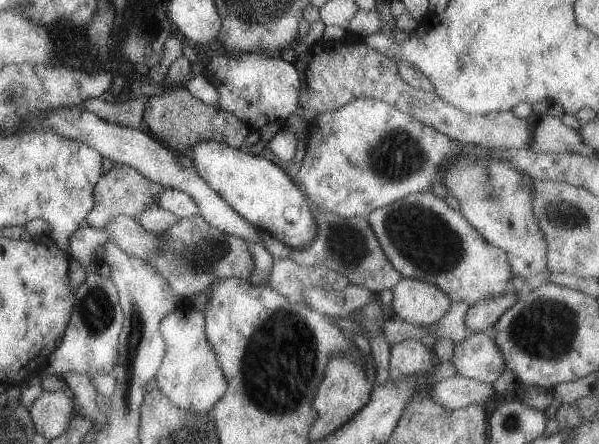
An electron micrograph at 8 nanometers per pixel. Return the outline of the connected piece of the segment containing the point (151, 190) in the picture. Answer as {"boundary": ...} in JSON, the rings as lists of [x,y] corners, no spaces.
{"boundary":[[[116,163],[105,175],[102,174],[99,181],[95,184],[95,205],[86,217],[86,222],[89,226],[103,228],[117,216],[132,217],[139,221],[143,211],[158,207],[158,197],[166,189],[165,186],[151,181],[131,166]]]}

